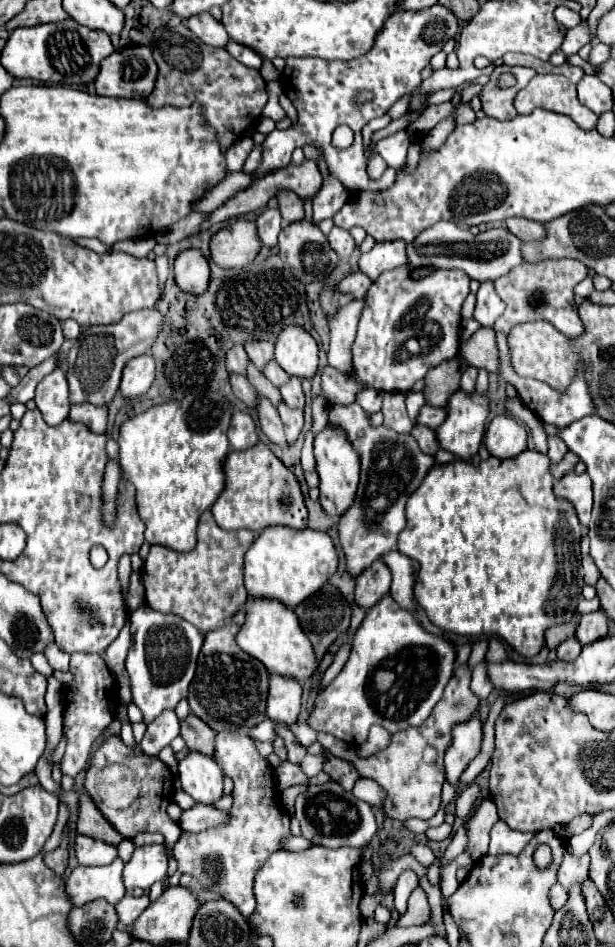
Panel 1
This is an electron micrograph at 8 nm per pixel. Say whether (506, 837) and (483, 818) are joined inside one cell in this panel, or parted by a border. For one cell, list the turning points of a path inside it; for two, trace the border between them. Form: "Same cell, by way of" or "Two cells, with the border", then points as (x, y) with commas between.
Two cells, with the border (487, 855), (489, 850), (489, 835), (492, 831), (492, 828), (494, 827), (494, 824), (498, 822), (499, 819)

